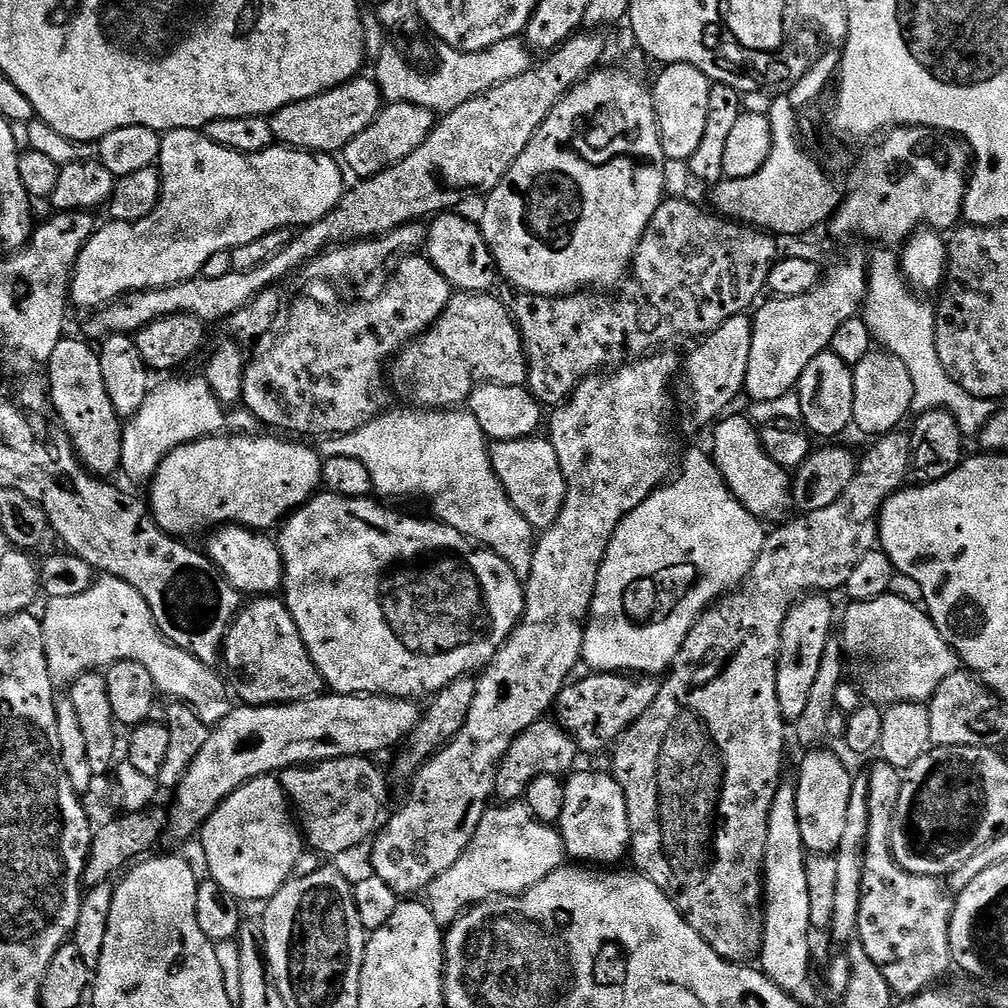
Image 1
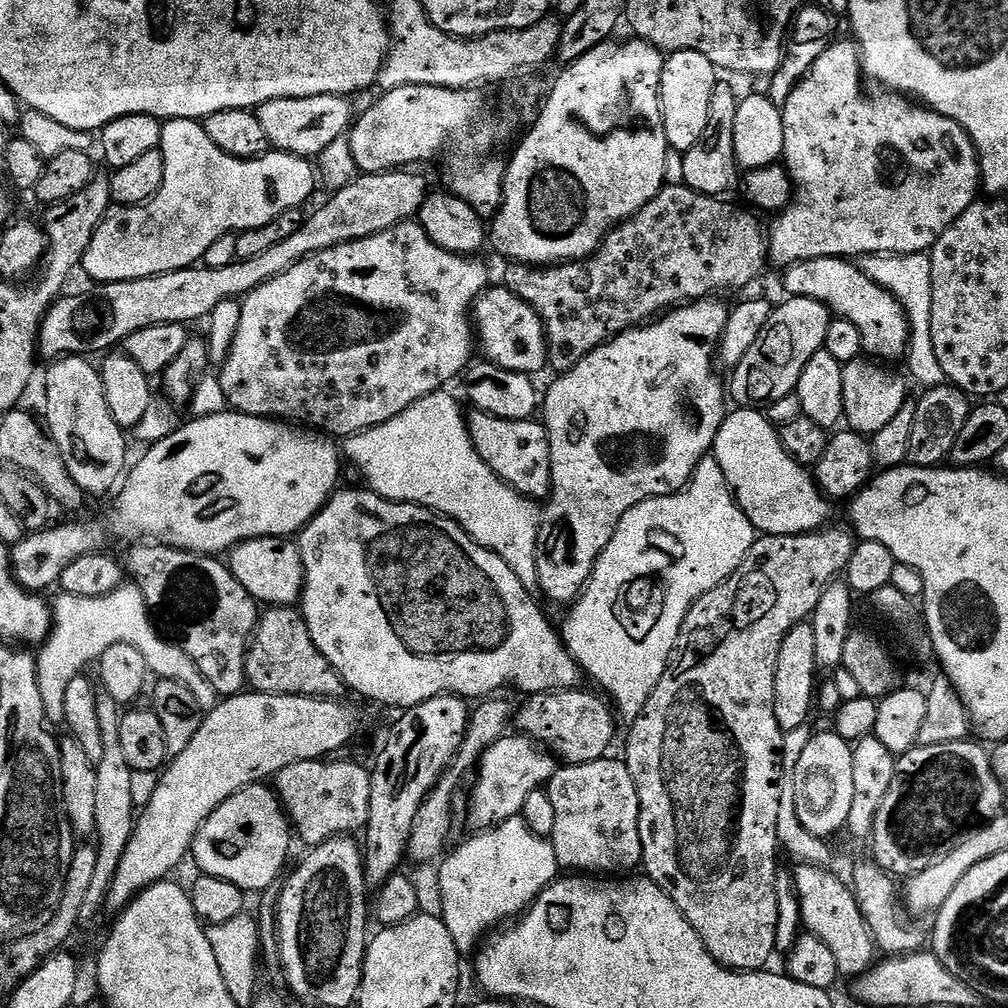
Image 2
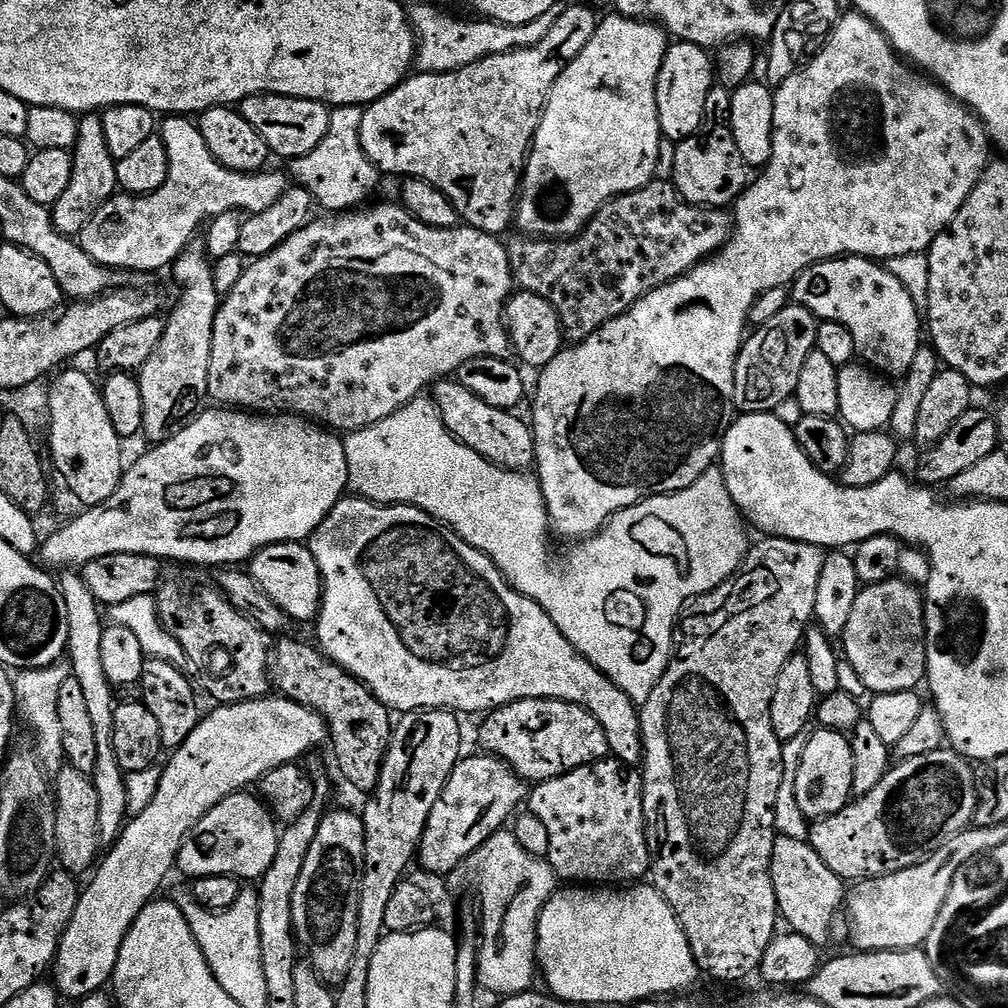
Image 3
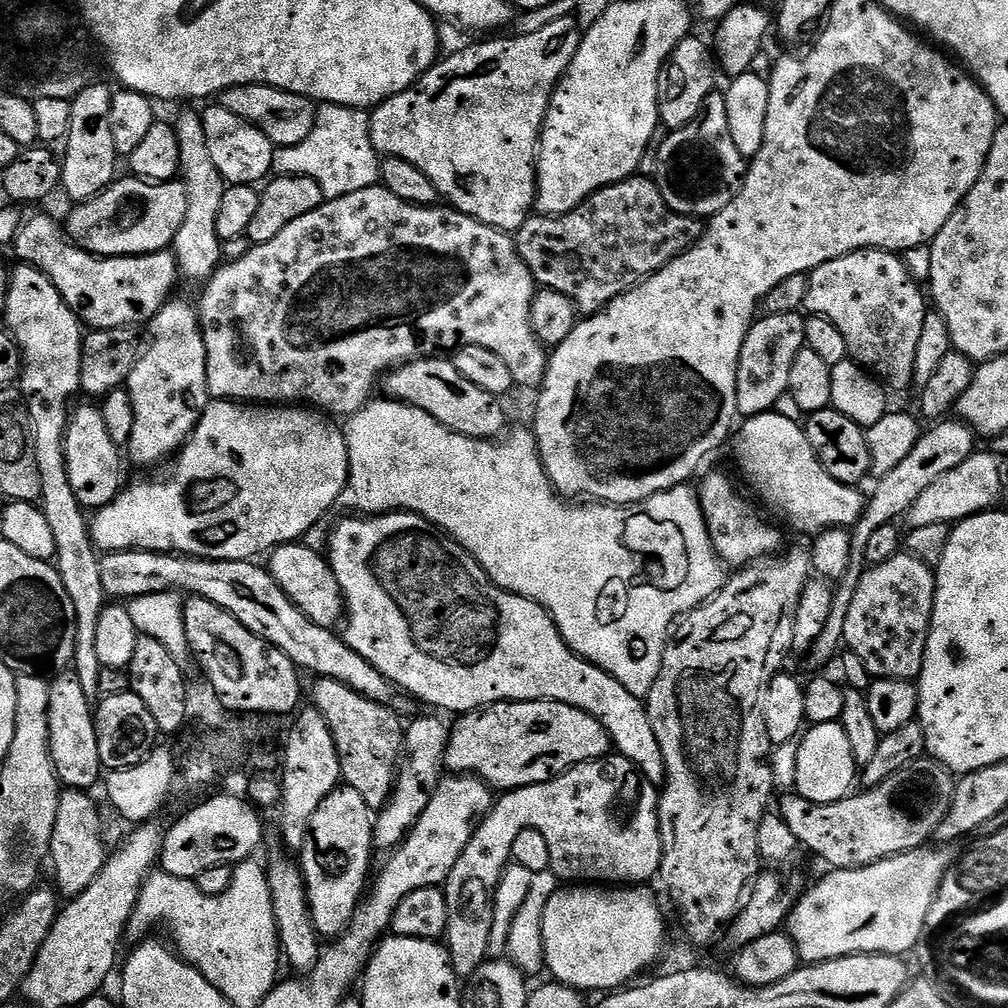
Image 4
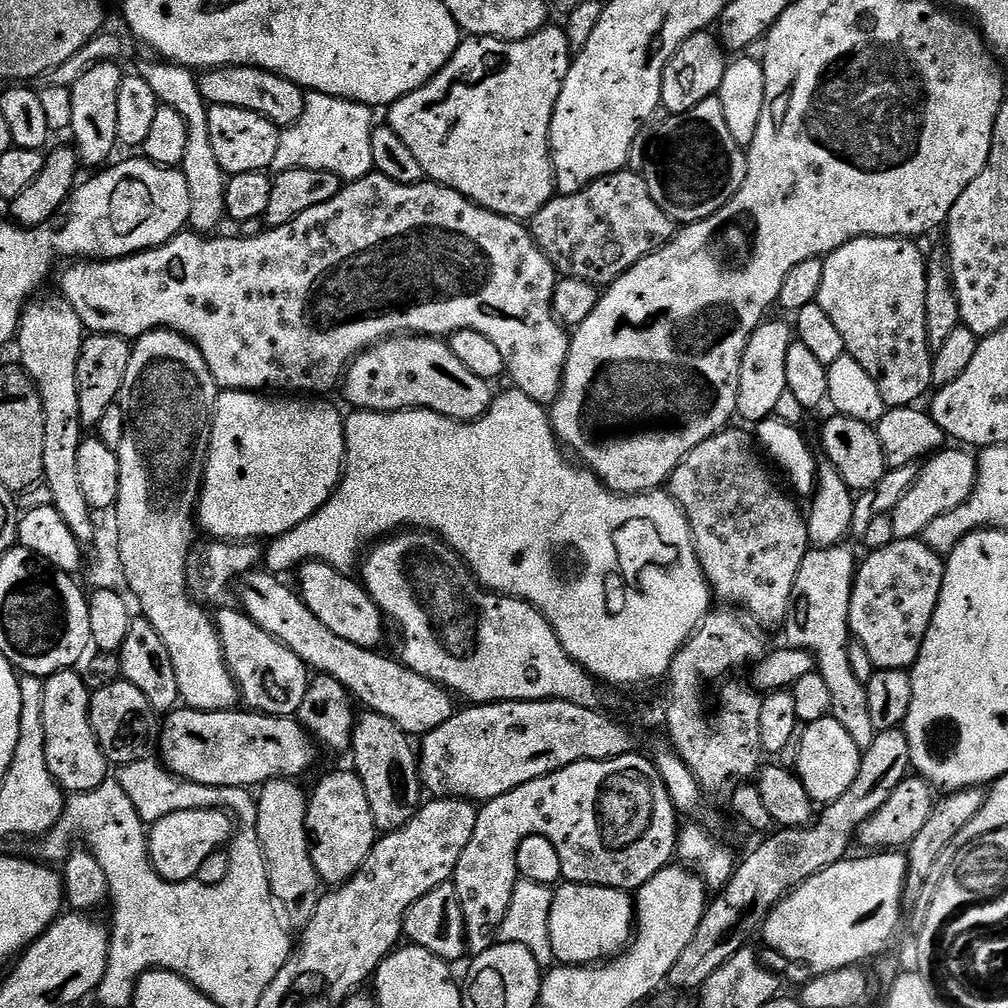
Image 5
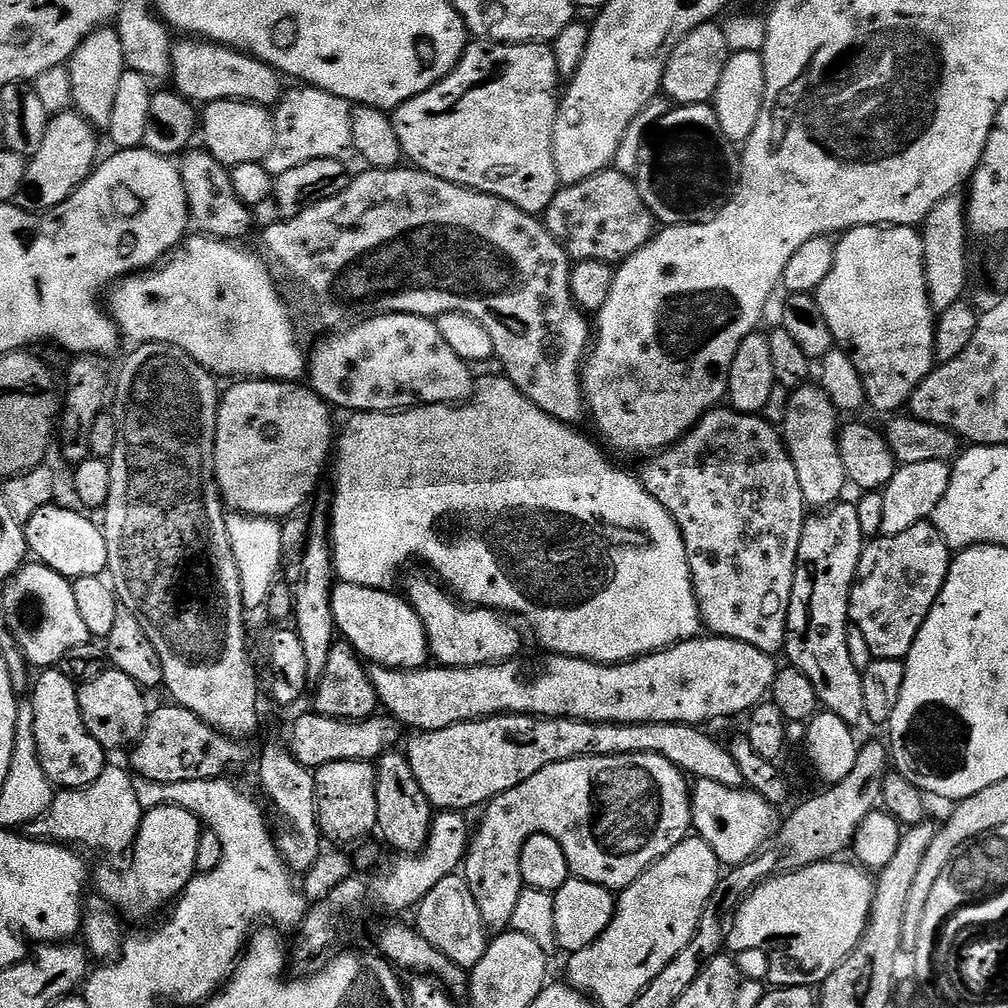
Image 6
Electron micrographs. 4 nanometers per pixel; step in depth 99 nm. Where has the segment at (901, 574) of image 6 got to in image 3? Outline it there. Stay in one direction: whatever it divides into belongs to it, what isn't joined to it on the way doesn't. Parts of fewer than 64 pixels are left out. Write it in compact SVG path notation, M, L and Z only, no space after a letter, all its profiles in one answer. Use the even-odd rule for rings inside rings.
M903 578L861 587L842 637L843 659L854 666L862 686L872 696L917 691L928 675L924 592ZM920 684L920 685L919 685Z

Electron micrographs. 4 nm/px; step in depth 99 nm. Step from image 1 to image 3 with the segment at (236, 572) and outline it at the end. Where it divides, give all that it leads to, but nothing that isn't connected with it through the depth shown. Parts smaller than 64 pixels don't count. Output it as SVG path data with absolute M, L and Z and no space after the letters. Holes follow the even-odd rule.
M304 542L290 544L271 544L261 552L257 552L250 561L250 571L254 582L278 606L289 621L315 621L320 615L320 602L324 599L324 583L318 570L318 562L314 562L311 547Z

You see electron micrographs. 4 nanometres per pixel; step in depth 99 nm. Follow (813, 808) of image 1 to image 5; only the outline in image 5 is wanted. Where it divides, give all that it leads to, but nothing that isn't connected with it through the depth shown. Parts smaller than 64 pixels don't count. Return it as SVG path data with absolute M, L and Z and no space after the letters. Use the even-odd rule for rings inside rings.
M831 716L807 725L795 769L813 803L827 806L840 798L857 778L861 755L862 750L856 747L850 734Z

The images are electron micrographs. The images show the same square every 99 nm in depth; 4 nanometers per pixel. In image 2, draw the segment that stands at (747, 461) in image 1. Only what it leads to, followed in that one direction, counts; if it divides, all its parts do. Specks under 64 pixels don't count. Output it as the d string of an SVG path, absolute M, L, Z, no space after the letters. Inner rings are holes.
M742 407L735 411L725 415L712 452L726 474L736 505L750 518L757 533L766 536L819 532L831 521L833 505L817 488L813 473L784 449L777 425L770 423L763 411Z

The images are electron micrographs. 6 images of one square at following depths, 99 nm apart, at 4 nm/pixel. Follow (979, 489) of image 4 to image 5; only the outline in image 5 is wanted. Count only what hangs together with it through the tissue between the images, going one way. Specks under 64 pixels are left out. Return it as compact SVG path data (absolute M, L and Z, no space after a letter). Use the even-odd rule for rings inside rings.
M948 446L935 453L923 465L925 468L921 467L917 471L916 481L912 483L910 490L906 490L906 494L902 494L902 502L894 506L890 515L894 522L896 539L915 540L923 537L926 526L930 526L934 518L942 518L942 514L950 514L950 510L962 506L962 502L970 498L976 485L977 457L963 447L952 447L956 448Z

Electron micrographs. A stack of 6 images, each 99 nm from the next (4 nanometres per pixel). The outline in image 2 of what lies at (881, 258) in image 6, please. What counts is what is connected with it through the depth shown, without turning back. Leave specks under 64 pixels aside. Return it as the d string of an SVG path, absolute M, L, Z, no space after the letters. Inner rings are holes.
M814 258L806 262L787 265L783 269L784 288L792 298L817 300L827 306L829 312L846 322L858 326L862 334L862 346L869 357L880 362L905 359L908 351L908 319L904 307L878 282L866 278L862 270L851 259Z

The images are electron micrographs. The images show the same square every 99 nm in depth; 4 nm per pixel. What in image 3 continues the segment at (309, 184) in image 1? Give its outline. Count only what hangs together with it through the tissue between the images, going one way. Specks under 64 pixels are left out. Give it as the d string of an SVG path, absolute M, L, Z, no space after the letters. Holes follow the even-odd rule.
M168 118L162 124L164 145L168 151L168 177L157 192L149 192L146 196L134 196L131 194L117 194L111 200L107 200L103 206L90 218L90 222L80 231L78 243L84 248L86 254L95 260L97 264L103 264L106 268L119 270L129 268L132 272L156 272L159 268L167 269L176 263L183 254L185 248L193 243L192 240L218 214L227 212L239 212L251 214L270 210L278 198L290 187L290 180L283 172L231 172L226 166L222 166L210 154L206 146L206 138L202 138L199 127L192 124L188 118Z

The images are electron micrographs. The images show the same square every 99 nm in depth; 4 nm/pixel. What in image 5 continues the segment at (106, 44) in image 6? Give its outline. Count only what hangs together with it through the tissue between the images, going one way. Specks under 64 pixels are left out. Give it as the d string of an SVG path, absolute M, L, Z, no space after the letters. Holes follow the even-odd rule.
M116 62L94 66L86 70L86 74L82 74L82 78L78 78L78 82L71 86L74 102L70 129L70 137L72 136L73 140L71 143L74 145L79 163L83 167L85 164L86 167L92 168L88 170L96 170L107 165L113 159L112 151L118 148L118 86L122 79L120 66Z

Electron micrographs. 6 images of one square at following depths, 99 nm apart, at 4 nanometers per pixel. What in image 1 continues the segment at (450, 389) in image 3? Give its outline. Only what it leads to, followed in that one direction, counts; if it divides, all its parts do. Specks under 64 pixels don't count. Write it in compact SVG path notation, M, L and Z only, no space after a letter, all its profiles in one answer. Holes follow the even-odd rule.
M537 434L517 440L497 440L488 449L488 457L497 482L507 494L514 510L518 510L518 514L522 514L522 518L530 522L533 530L554 526L558 514L564 508L568 489L551 439L544 437L543 440L542 437L543 435Z

